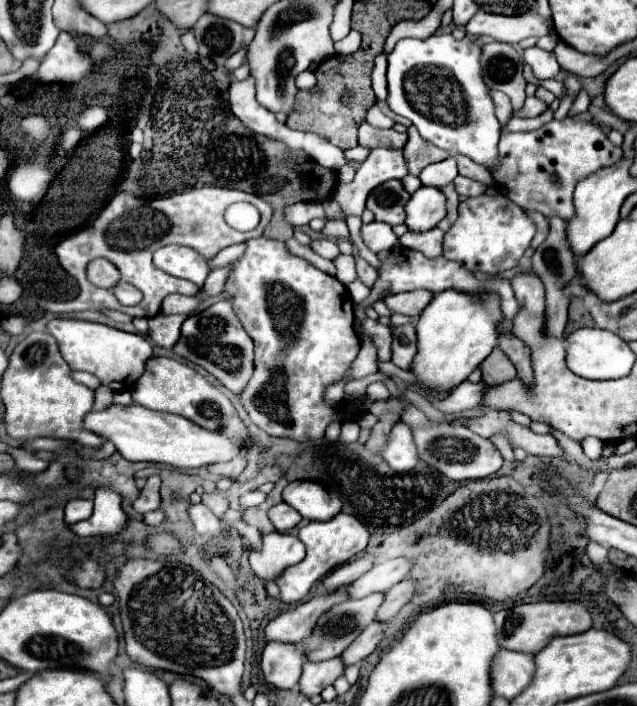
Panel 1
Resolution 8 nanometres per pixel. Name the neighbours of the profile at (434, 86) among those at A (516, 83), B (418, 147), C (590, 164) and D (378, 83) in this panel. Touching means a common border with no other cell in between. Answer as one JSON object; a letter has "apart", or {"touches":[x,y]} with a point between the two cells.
{"A":{"touches":[481,69]},"B":{"touches":[429,141]},"C":{"touches":[497,152]},"D":{"touches":[386,78]}}

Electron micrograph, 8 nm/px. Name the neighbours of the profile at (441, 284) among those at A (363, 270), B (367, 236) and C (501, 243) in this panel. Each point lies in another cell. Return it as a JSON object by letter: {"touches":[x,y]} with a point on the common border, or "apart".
{"A":{"touches":[376,278]},"B":{"touches":[387,249]},"C":{"touches":[458,263]}}

